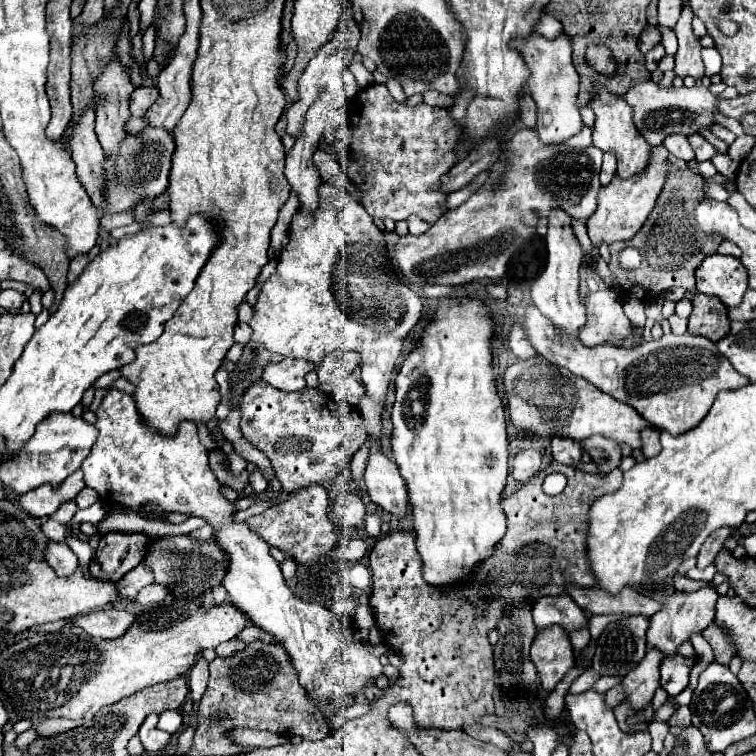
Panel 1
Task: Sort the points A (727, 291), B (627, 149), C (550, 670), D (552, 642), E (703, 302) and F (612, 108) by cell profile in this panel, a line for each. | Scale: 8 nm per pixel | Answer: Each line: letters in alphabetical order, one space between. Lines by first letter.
A
B F
C D
E

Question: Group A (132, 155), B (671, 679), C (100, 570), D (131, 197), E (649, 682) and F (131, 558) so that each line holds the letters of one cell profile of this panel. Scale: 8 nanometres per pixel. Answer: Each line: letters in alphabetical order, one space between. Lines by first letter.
A D
B
C F
E

